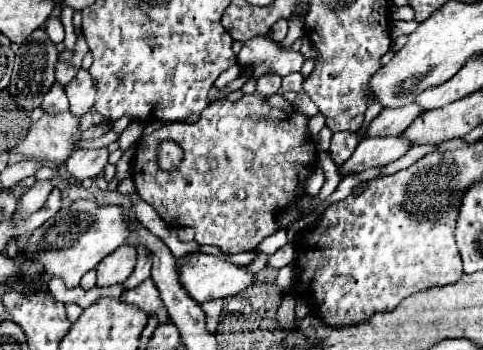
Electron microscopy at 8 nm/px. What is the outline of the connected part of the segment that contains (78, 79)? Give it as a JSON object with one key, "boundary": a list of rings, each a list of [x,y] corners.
{"boundary":[[[80,68],[78,74],[64,88],[70,100],[70,112],[74,112],[74,116],[82,118],[86,112],[90,112],[96,96],[96,80],[90,76],[88,70]]]}

